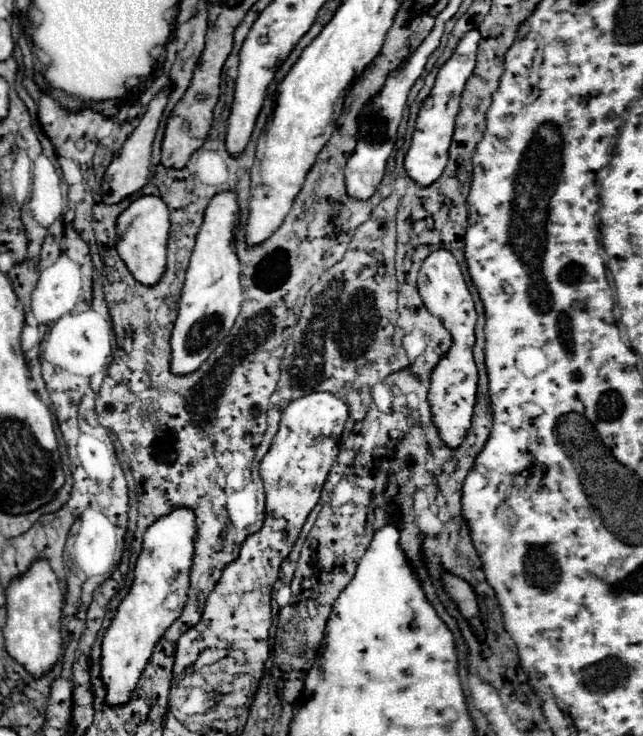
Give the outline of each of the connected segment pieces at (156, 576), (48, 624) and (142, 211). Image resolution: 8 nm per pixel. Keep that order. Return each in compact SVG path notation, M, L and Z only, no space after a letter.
M173 507L169 515L155 519L143 537L143 551L135 565L135 581L121 601L117 615L103 637L101 675L107 685L107 705L127 703L145 669L155 643L165 629L181 615L187 603L189 571L197 537L197 517L189 507Z
M47 559L35 561L29 571L11 581L7 587L7 625L3 629L7 653L25 667L35 679L47 675L61 657L61 609L63 593L59 589L57 575L49 567Z
M153 195L135 199L117 219L119 237L117 237L117 251L119 257L125 261L129 273L143 285L151 287L157 285L165 273L165 251L167 251L167 237L169 237L169 209L167 205Z

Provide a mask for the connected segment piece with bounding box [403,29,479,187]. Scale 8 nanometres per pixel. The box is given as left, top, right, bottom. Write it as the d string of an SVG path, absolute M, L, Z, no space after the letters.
M477 29L469 31L457 45L457 49L453 51L453 55L449 57L449 61L439 69L435 85L429 93L429 97L423 101L419 117L417 117L417 125L413 131L413 141L409 151L405 153L405 171L407 175L419 185L419 187L429 187L429 183L437 181L447 165L447 151L451 145L451 137L453 137L453 127L455 127L455 117L459 113L459 101L461 101L461 91L465 87L465 81L469 79L469 75L475 69L475 51L477 51L477 43L479 43L479 33Z

